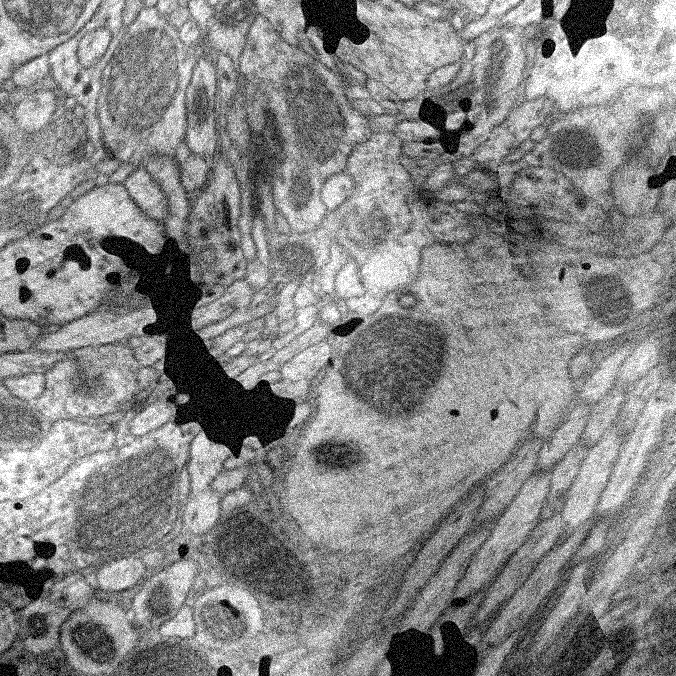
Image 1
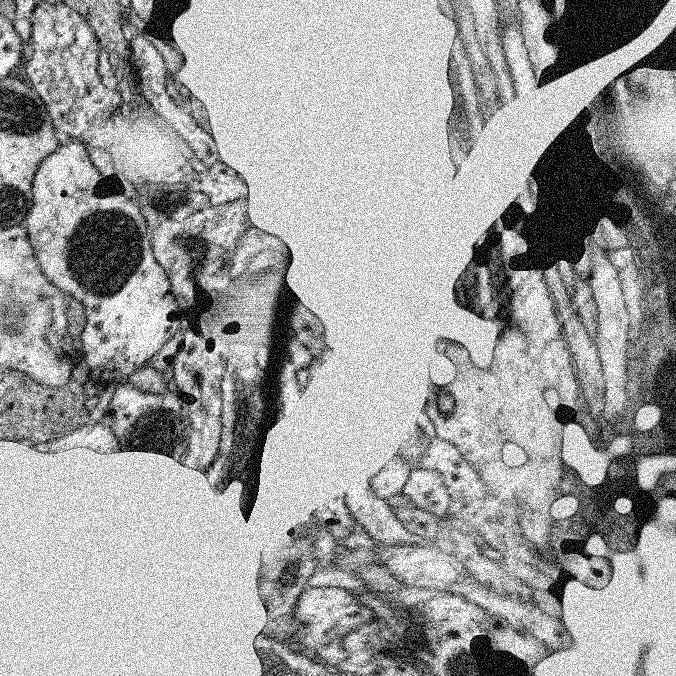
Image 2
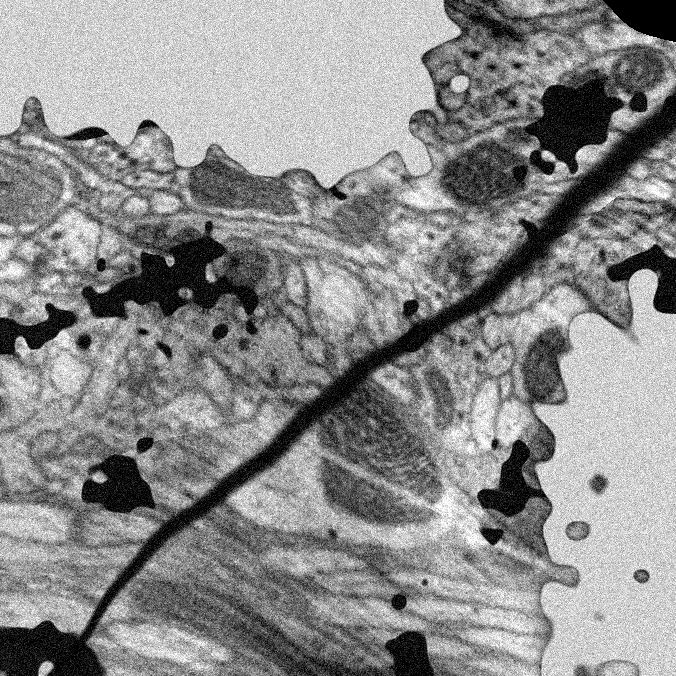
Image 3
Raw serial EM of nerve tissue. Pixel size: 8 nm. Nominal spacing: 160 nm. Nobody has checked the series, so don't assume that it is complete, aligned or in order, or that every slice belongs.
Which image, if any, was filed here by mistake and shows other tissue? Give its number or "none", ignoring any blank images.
none

